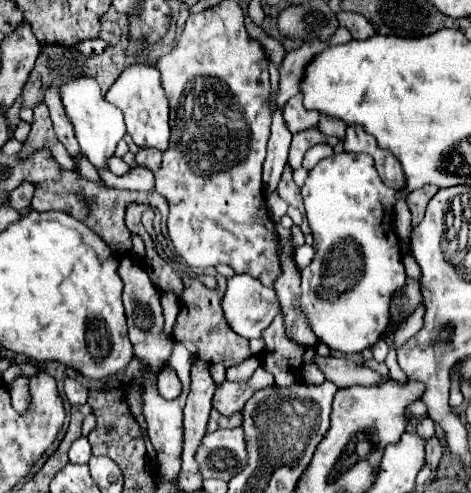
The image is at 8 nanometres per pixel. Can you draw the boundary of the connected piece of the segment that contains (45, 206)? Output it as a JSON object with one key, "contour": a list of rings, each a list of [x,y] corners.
{"contour":[[[64,170],[60,182],[52,182],[48,186],[40,184],[34,194],[34,210],[68,212],[70,216],[82,220],[90,230],[94,230],[112,248],[112,252],[116,256],[126,256],[132,248],[130,230],[124,224],[124,210],[126,210],[128,202],[132,202],[130,190],[112,190],[112,188],[100,186],[92,180],[82,180],[82,178],[78,180],[76,172],[72,172],[72,170]]]}

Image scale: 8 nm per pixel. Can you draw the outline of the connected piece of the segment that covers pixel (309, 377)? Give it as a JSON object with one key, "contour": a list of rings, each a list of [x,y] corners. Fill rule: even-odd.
{"contour":[[[314,362],[304,365],[302,368],[302,377],[306,383],[314,385],[321,385],[326,380],[324,374],[320,372],[320,368]]]}

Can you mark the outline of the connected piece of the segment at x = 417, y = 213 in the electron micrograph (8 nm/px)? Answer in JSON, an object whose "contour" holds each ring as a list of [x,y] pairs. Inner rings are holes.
{"contour":[[[422,186],[418,190],[412,190],[408,194],[408,206],[410,206],[410,212],[412,212],[412,224],[418,226],[418,222],[422,220],[424,212],[426,212],[426,206],[430,202],[430,198],[438,192],[436,186]]]}

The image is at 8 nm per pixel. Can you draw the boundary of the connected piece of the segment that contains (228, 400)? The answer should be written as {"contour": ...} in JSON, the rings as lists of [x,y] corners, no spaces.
{"contour":[[[262,366],[250,376],[250,380],[246,382],[230,382],[224,380],[222,384],[218,384],[216,394],[214,394],[214,408],[224,414],[224,416],[232,416],[234,412],[240,412],[244,408],[244,404],[248,402],[248,398],[254,396],[254,392],[272,386],[272,374],[266,372]]]}

